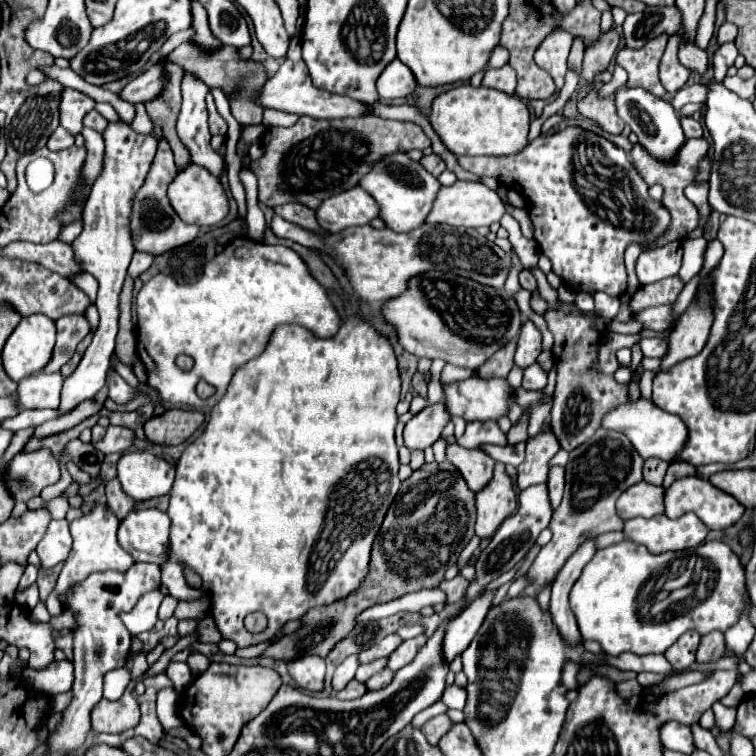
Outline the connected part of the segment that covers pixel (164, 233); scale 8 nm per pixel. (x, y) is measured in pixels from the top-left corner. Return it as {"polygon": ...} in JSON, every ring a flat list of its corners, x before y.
{"polygon":[[166,138,158,140,158,152,156,158,146,174,146,180,142,184,142,188,134,194,132,198,132,212,130,212,130,232,132,232,132,242,134,248,138,252,146,252,146,254,164,254,176,246,188,244,198,236,198,226,190,226,186,222,180,220,180,216,174,212,170,200,168,200,168,186,170,182,178,176,178,168,174,162,174,154,172,148,168,144]]}

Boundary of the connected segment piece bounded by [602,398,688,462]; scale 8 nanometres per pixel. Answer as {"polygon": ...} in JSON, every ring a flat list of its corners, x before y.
{"polygon":[[642,398,632,404,626,402,626,404,618,406,616,410,612,410,612,414,606,414,602,428,620,430,622,434,626,434,642,458,654,456,654,458,662,458,666,462,674,462,674,458,684,450,684,446,688,442,688,428,676,414,664,412,656,404,642,400]]}

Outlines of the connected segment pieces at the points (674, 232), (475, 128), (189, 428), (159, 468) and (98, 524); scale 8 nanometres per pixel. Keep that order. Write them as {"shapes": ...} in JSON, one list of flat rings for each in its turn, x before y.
{"shapes":[[[702,136,702,138,688,138,688,140,680,146,680,150,676,152,674,162,672,162,672,164,666,164,666,162,656,160,652,154,648,154,648,150,646,150,644,146,640,146,640,144,634,144,634,146,632,146,630,158,632,158,634,168,638,170,638,174,642,176,642,180,644,180,648,186,652,186,652,184,664,186,662,206,670,212,670,218,672,218,672,220,670,220,670,226,666,228,666,232,664,232,660,238,656,238,656,240,652,240,652,242,648,242,648,244,644,246,646,252,648,252,648,250,656,250,658,246,666,246,668,242,682,240,682,238,686,238,686,236,698,226,698,210,696,210,696,206,684,196,684,188,696,178,696,174,698,174,698,164,706,158,708,150,710,150,710,142,708,142,704,136]],[[462,84,462,86,448,90,448,92,442,92,440,96,434,98,428,120,430,120,432,128,436,130,436,134,440,136,440,140,444,142,444,146,450,152,454,152,456,156,462,156,462,154,468,154,468,156,508,156,508,154,516,154,516,152,524,150,524,146,528,144,530,112,528,112,526,104,516,96,508,96,500,90,492,90,492,88,484,88,484,86,474,88,472,84]],[[168,410,160,416,152,416,144,424,144,434,154,444,170,444,176,446,190,438,200,424,204,422,204,414,200,410]],[[126,452,116,464,116,476,124,492,142,502,170,492,174,468,152,452]],[[94,506,90,512,86,512,82,518,78,518,78,520,74,520,70,524,74,546,70,550,68,560,64,562,64,568,62,568,62,574,58,578,56,588,46,598,46,606,48,606,50,616,56,616,58,614,56,602,60,604,60,596,66,594,76,582,86,580,94,572,106,572,106,570,126,572,128,566,132,566,132,556,128,552,124,552,122,546,118,544,118,538,116,538,118,526,120,526,120,522,114,518,114,514,106,506]]]}

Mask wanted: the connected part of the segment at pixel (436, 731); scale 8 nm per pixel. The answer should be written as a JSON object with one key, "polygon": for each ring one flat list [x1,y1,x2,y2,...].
{"polygon":[[440,714,440,716,430,718,430,720,422,726,422,732,426,734,428,742,432,742,432,744,436,746,438,738,448,732,448,726,452,726,452,720,450,720,446,714]]}

